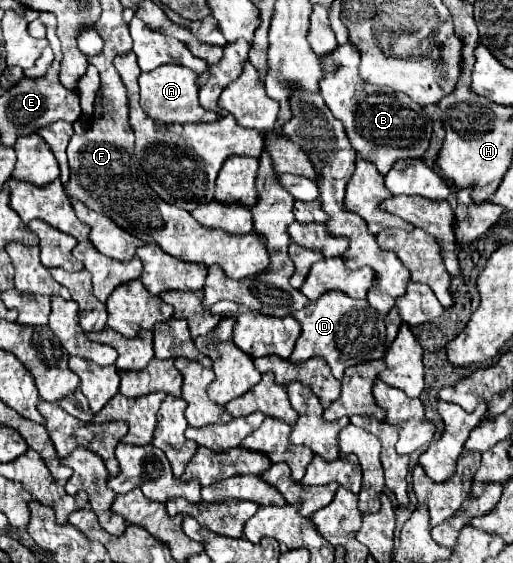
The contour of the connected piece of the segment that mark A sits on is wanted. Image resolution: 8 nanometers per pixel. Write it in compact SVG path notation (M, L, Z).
M161 65L149 73L139 75L141 87L141 107L143 111L159 121L159 123L211 123L217 121L219 115L205 111L197 99L197 73L189 71L181 65Z

